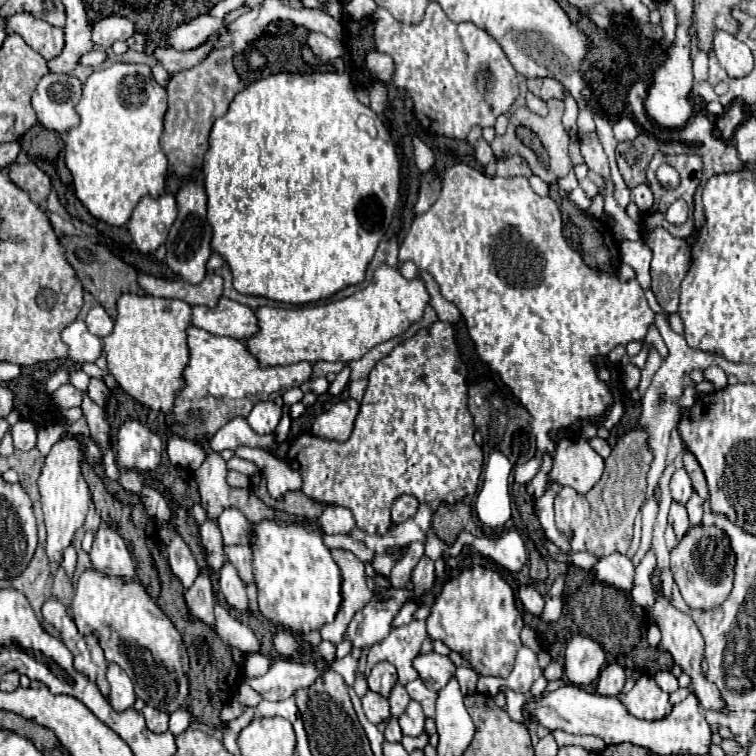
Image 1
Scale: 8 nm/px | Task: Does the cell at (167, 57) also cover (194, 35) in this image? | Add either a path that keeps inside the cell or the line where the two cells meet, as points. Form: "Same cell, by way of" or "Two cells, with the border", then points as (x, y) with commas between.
Two cells, with the border (169, 47), (174, 48), (178, 52), (186, 53), (188, 50), (194, 50), (194, 48), (209, 42), (210, 38), (214, 37), (217, 33), (220, 34)

